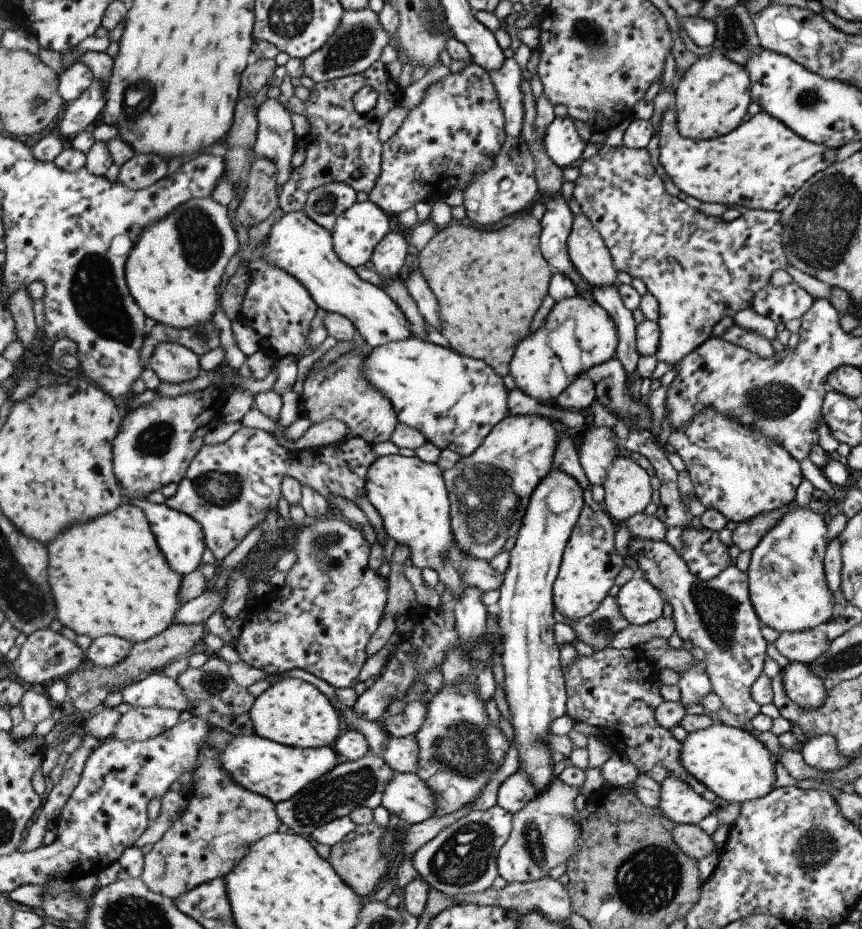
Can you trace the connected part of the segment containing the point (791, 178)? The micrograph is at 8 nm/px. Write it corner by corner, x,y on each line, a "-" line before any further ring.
673,108
666,110
662,118
660,138
660,169
665,177
671,177
673,184
681,192
696,198
700,202
711,204
725,204
726,207
738,208
744,206
749,209
777,211
790,196
815,173
826,169
835,163
837,149
827,148
823,143
809,142
787,128
779,119
759,111
734,128
730,133
721,137
705,139
702,141
683,138
675,126
675,113

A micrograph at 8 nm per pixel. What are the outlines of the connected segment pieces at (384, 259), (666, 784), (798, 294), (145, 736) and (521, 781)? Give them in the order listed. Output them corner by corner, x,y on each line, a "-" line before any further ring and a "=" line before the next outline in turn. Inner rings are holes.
390,232
375,249
372,262
381,277
402,277
405,260
409,254
409,242
401,232
=
670,776
662,782
662,801
659,806
661,810
675,824
697,825
707,814
715,812
715,806
709,800
699,796
684,780
=
794,282
782,287
769,283
754,294
750,308
777,324
792,318
801,318
813,301
814,298
=
134,707
123,714
118,727
105,742
146,741
179,724
179,711
167,707
=
518,769
500,784
496,796
497,804
511,814
515,814
523,810
538,796
538,788
532,781
530,774

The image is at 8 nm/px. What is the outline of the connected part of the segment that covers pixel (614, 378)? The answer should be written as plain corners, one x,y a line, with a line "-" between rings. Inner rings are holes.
619,357
612,358
603,365
594,366
587,373
596,384
597,402
611,410
627,427
635,426
637,429
650,430
650,424
654,418
654,412
648,404
647,397
635,400
631,394
630,376

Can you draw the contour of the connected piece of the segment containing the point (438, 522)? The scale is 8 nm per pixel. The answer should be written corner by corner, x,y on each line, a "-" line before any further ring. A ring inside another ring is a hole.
395,451
381,455
370,466
367,477
367,498
377,509
387,536
409,548
412,565
424,569
432,568
456,596
456,603
466,593
467,585
454,562
447,558
454,548
456,538
452,527
452,504
450,490
446,485
445,471
436,463
427,463
411,453
405,455

